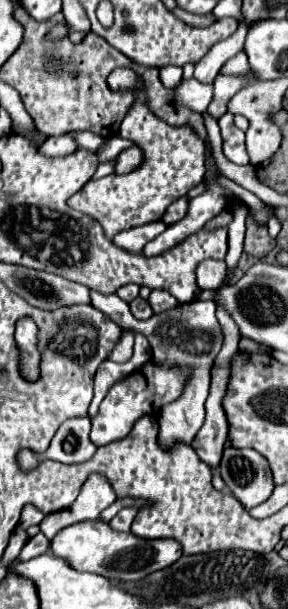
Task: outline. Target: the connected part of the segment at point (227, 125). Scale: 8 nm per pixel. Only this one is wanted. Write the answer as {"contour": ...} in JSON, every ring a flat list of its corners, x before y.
{"contour":[[227,112,218,120,223,136,223,154,229,162,237,165,249,164,249,154,245,150,245,132,233,126,233,114]]}

